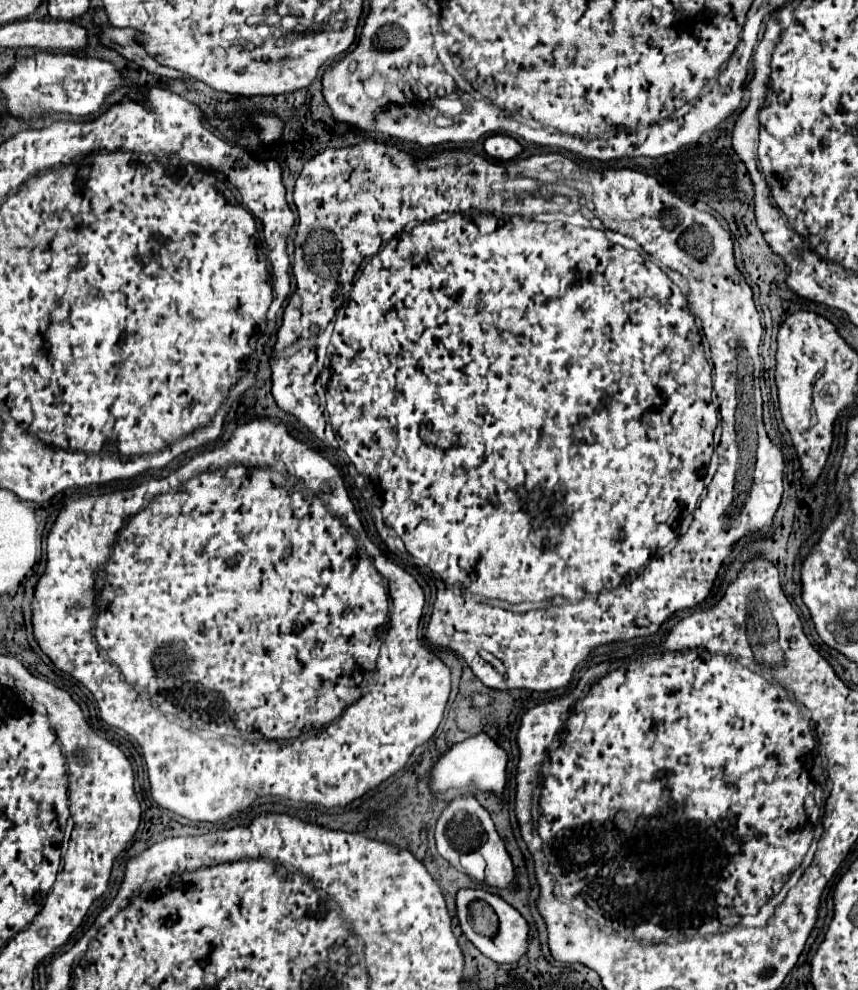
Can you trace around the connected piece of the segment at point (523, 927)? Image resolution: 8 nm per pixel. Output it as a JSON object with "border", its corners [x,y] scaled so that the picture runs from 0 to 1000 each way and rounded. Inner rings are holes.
{"border":[[[537,898],[533,902],[533,926],[544,948],[570,969],[579,973],[598,973],[614,963],[617,932],[610,924],[589,912],[582,904],[563,898]]]}

